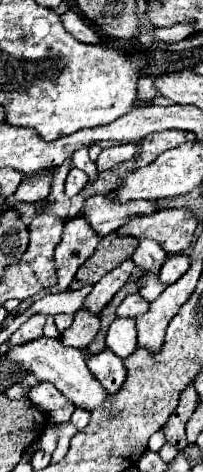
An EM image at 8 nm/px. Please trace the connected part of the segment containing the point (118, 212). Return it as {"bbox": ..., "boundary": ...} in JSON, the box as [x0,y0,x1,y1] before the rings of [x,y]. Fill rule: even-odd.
{"bbox":[81,195,155,237],"boundary":[[[95,195],[85,201],[81,207],[81,219],[87,219],[91,229],[99,235],[105,237],[111,231],[117,231],[121,225],[125,225],[127,217],[143,215],[143,213],[153,213],[155,205],[153,201],[127,201],[127,203],[117,203],[113,195]]]}

